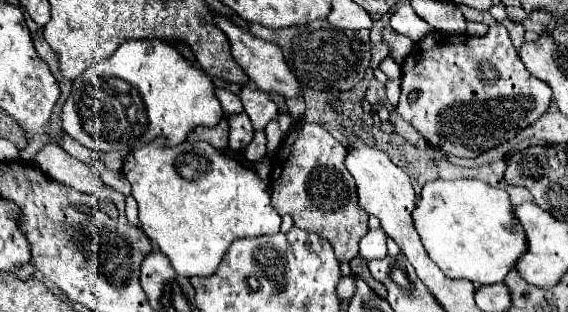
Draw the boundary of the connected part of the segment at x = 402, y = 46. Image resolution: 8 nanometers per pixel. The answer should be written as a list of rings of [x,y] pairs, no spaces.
[[[386,28],[384,30],[384,42],[392,48],[392,54],[390,56],[396,62],[402,62],[408,56],[408,52],[412,50],[412,46],[414,46],[414,42],[410,42],[406,36],[398,36],[392,28]]]

